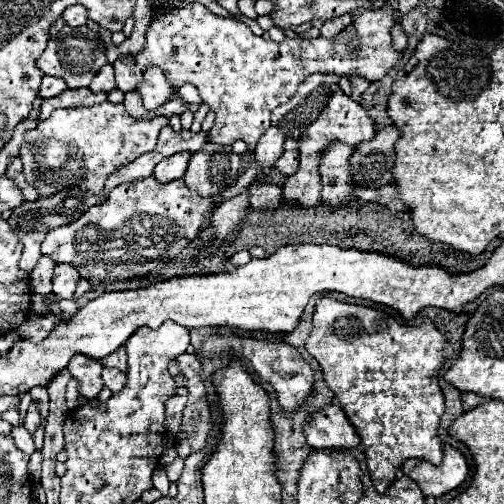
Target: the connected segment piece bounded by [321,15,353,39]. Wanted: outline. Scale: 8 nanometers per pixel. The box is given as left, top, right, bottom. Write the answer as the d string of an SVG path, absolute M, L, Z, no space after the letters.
M343 15L343 17L337 17L337 19L325 21L323 27L321 27L321 37L325 37L325 39L335 37L339 31L343 31L347 25L351 25L351 21L353 21L351 15Z

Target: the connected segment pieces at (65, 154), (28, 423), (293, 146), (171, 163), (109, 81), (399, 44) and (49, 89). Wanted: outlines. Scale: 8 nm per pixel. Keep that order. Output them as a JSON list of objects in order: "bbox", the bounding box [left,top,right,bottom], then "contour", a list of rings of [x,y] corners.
[{"bbox":[19,101,167,197],"contour":[[[105,101],[91,107],[55,109],[35,129],[25,131],[19,155],[23,161],[23,175],[41,197],[55,195],[67,187],[101,193],[105,179],[113,171],[155,149],[163,125],[167,125],[167,117],[133,119],[127,115],[123,103],[115,105]]]},{"bbox":[23,403,41,433],"contour":[[[31,403],[31,407],[29,407],[29,411],[27,411],[27,417],[25,417],[23,427],[25,427],[29,433],[35,433],[35,431],[37,431],[37,427],[39,427],[39,421],[41,421],[41,417],[39,417],[37,405],[35,405],[35,403]]]},{"bbox":[275,139,299,175],"contour":[[[287,139],[285,141],[285,151],[283,155],[277,159],[275,167],[283,173],[283,175],[293,175],[299,169],[299,145],[295,139]]]},{"bbox":[153,151,191,183],"contour":[[[181,151],[181,153],[175,153],[163,161],[159,161],[153,169],[153,177],[159,181],[159,183],[169,183],[169,181],[175,181],[175,179],[181,179],[185,175],[185,169],[187,169],[187,163],[189,163],[189,157],[191,153],[187,151]]]},{"bbox":[89,65,115,93],"contour":[[[111,65],[101,67],[101,71],[93,77],[89,89],[91,89],[93,93],[99,93],[99,91],[109,93],[109,91],[113,91],[113,89],[115,89],[115,75],[113,75],[113,67],[111,67]]]},{"bbox":[393,23,407,51],"contour":[[[397,23],[397,25],[393,27],[393,47],[395,47],[397,51],[403,51],[403,49],[407,47],[407,35],[403,33],[401,23]]]},{"bbox":[39,77,67,99],"contour":[[[43,77],[43,83],[41,83],[41,87],[39,87],[39,97],[43,97],[43,99],[47,99],[47,97],[53,97],[53,95],[59,95],[59,93],[63,93],[67,89],[67,85],[65,85],[65,81],[63,79],[59,79],[59,77]]]}]

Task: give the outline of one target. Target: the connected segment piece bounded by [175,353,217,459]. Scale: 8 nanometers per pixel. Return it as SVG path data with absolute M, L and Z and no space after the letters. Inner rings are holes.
M183 353L175 361L179 365L179 371L185 375L185 387L189 391L187 405L183 409L183 421L175 441L179 457L185 459L187 455L207 447L211 433L217 429L217 421L207 403L207 393L199 375L201 369L199 359L195 355Z

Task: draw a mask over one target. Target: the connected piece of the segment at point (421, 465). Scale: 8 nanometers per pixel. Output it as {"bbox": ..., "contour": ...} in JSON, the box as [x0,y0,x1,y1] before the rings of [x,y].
{"bbox":[401,445,469,497],"contour":[[[445,445],[443,461],[439,465],[433,465],[421,459],[409,459],[401,465],[401,471],[403,475],[419,483],[419,489],[423,491],[423,495],[441,497],[465,481],[469,467],[465,457],[457,449]]]}

